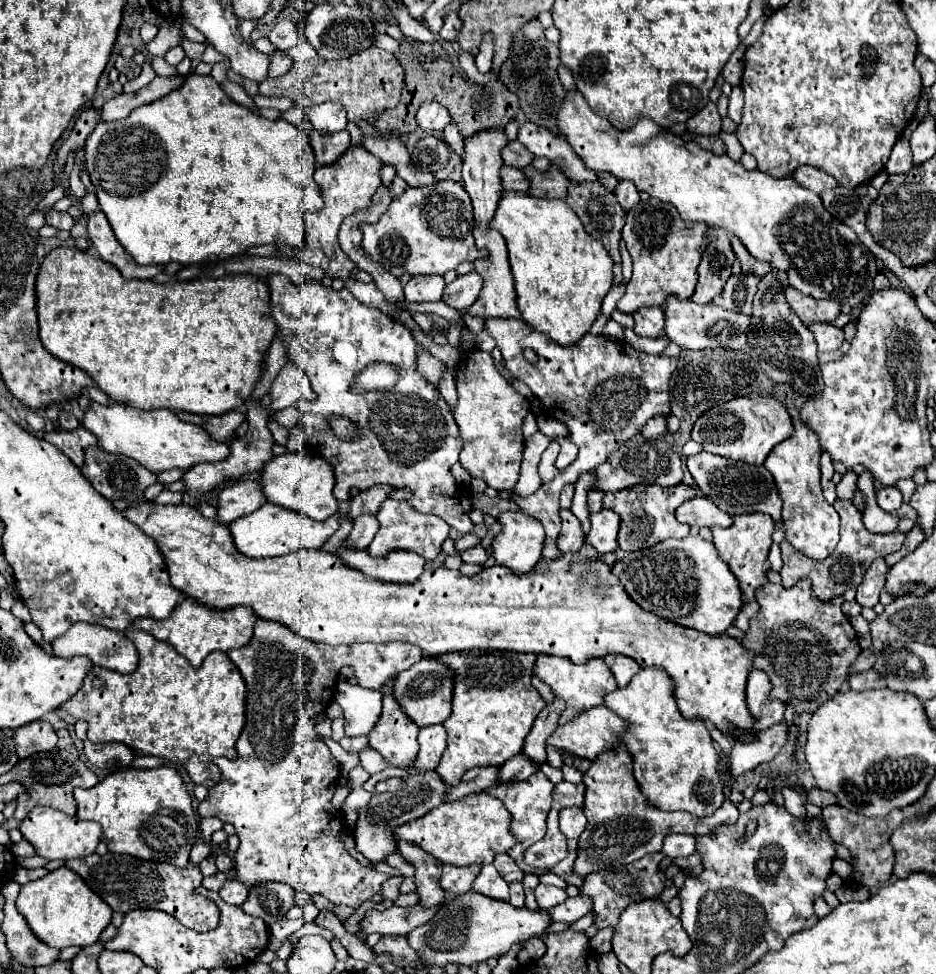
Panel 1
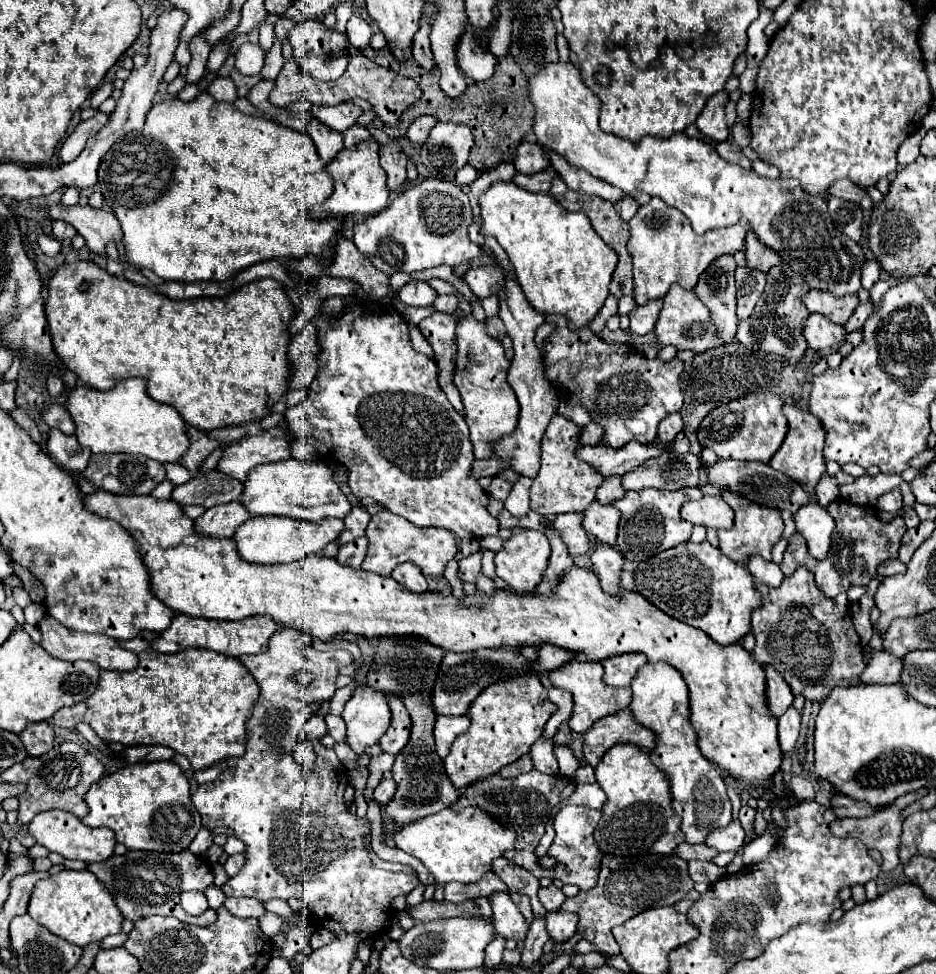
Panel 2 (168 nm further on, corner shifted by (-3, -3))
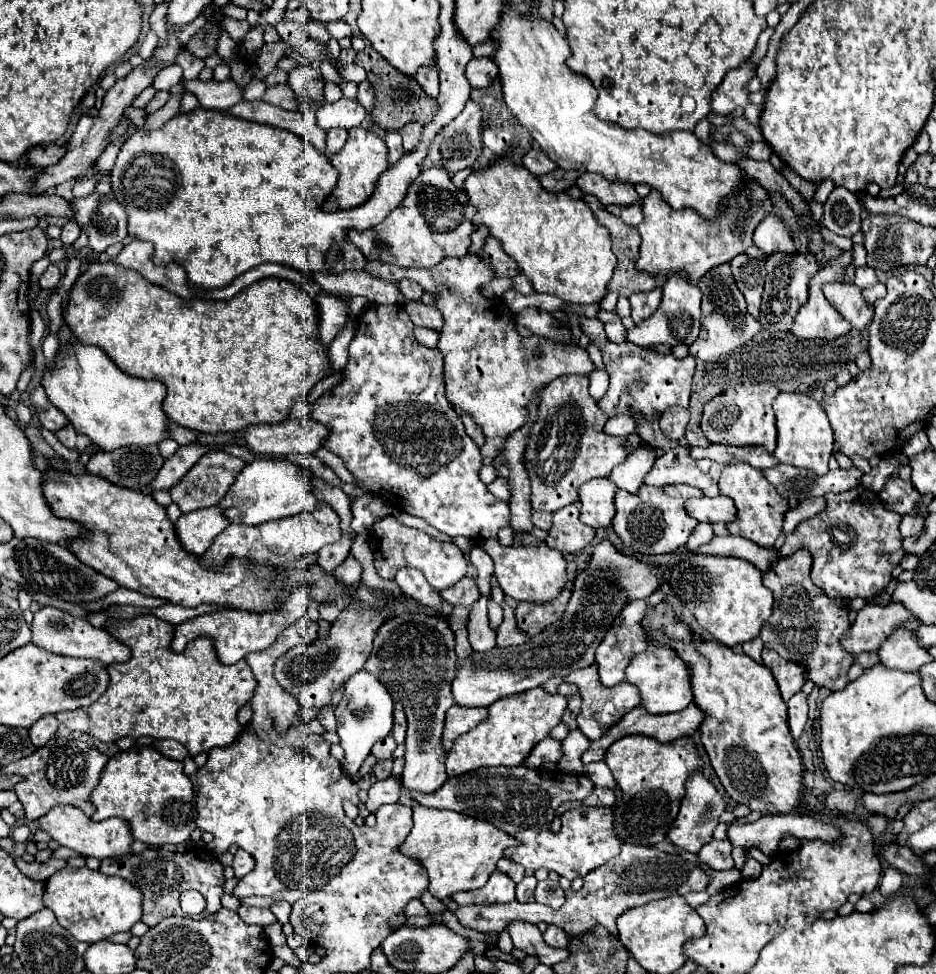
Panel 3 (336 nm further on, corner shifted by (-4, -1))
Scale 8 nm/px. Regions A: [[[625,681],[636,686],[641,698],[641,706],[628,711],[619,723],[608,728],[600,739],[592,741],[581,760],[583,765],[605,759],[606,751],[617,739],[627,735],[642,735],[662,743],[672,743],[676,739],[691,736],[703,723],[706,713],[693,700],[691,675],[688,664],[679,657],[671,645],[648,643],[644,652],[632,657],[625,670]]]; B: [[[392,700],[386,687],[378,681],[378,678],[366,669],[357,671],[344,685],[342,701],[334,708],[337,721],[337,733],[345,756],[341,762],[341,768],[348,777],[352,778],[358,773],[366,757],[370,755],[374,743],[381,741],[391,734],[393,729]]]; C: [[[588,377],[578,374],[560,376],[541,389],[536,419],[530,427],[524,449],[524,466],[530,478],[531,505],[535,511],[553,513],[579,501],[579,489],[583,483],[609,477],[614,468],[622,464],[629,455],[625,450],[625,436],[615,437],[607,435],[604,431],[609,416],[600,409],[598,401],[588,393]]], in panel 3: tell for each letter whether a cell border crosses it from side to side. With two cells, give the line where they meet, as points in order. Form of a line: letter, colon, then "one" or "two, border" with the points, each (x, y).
A: two, border (693, 700), (683, 709), (669, 713), (650, 713), (641, 706)
B: one
C: one

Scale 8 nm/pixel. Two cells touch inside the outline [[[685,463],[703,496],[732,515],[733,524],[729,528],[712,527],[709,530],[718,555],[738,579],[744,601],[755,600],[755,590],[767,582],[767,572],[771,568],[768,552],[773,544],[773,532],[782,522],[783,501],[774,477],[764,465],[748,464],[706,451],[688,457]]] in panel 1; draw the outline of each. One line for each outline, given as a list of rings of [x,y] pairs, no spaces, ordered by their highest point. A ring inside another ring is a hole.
[[[706,451],[688,457],[685,463],[696,481],[697,488],[703,492],[703,496],[712,500],[724,512],[732,517],[748,513],[769,514],[774,519],[775,529],[779,528],[782,522],[783,501],[774,477],[764,465],[748,464],[748,462],[724,458]]]
[[[764,513],[737,514],[733,517],[733,524],[729,528],[709,528],[713,535],[713,544],[720,558],[728,564],[728,567],[738,579],[740,591],[744,601],[753,601],[754,592],[767,582],[767,572],[770,562],[768,555],[773,544],[773,532],[775,523],[772,516]]]

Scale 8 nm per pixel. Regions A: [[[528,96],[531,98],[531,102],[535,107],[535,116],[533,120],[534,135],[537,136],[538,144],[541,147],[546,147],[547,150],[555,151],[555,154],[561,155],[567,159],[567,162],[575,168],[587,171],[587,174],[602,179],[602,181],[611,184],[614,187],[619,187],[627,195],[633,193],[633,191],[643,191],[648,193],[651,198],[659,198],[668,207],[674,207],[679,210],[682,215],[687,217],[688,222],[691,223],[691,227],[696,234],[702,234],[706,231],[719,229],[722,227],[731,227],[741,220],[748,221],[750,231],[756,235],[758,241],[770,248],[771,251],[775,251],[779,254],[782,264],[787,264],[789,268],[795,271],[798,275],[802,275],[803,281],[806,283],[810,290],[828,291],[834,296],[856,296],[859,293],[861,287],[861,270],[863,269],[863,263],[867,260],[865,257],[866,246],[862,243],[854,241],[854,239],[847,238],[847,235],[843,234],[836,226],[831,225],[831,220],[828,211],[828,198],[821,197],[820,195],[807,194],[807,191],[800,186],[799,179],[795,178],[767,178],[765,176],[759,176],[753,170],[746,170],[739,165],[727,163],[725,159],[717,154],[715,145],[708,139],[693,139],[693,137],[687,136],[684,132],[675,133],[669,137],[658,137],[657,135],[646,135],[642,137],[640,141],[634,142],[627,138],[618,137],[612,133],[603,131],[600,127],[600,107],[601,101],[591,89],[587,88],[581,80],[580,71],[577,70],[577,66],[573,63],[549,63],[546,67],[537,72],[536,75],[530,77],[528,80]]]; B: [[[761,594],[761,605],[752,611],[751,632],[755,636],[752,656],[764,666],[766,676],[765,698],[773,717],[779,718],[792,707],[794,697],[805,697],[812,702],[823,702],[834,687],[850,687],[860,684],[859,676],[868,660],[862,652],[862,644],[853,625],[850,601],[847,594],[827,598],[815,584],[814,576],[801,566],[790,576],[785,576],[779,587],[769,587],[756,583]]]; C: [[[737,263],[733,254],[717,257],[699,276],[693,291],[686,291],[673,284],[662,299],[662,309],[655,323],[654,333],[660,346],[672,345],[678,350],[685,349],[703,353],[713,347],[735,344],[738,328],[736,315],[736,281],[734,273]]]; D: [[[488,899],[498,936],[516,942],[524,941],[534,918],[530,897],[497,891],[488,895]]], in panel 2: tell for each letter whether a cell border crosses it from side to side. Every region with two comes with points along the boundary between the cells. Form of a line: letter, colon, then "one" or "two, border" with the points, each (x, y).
A: one
B: two, border (764, 666), (770, 664), (782, 677), (794, 696)
C: two, border (693, 290), (710, 314), (710, 319), (715, 325), (719, 340), (723, 344)
D: two, border (510, 894), (512, 902), (528, 925)

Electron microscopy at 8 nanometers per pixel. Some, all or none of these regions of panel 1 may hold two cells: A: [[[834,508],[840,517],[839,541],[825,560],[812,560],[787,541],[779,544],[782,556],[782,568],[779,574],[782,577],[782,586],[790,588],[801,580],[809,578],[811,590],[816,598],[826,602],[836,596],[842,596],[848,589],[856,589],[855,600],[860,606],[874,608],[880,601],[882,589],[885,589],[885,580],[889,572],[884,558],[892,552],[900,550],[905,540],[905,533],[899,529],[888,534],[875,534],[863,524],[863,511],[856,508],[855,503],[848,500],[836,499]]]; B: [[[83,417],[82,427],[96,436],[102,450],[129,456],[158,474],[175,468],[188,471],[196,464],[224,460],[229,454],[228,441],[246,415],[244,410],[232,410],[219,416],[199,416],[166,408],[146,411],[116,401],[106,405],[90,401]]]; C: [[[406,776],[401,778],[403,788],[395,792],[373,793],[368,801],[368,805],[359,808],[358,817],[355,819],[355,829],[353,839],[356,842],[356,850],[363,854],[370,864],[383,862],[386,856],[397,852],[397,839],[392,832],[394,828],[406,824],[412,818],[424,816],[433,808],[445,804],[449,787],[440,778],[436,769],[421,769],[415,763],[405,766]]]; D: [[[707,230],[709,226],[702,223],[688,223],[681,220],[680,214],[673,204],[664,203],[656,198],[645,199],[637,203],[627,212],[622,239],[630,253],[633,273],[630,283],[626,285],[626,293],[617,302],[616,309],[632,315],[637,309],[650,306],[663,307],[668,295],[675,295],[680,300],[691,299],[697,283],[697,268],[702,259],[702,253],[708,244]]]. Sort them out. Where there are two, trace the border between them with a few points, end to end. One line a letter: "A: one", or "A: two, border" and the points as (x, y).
A: two, border (883, 558), (877, 558), (867, 568), (855, 588)
B: two, border (175, 411), (182, 420), (199, 425), (211, 439), (227, 443)
C: one
D: one

